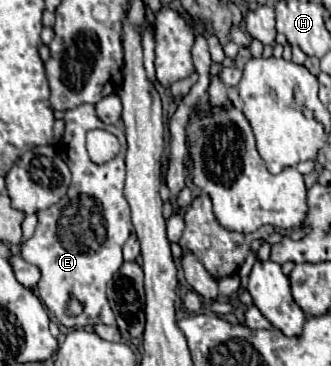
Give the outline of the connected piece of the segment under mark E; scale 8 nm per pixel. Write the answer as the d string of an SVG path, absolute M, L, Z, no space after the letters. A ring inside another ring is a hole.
M82 104L74 110L64 112L64 122L66 122L66 132L62 136L64 144L64 160L72 172L72 184L68 186L66 196L56 202L54 206L40 210L38 212L38 226L32 238L22 242L22 258L34 266L40 268L42 278L36 286L38 298L44 302L44 306L52 312L52 316L66 328L92 328L94 324L114 324L114 312L110 308L110 302L106 298L106 284L114 276L114 272L120 270L122 266L122 246L132 234L132 222L130 222L130 208L124 200L124 152L126 152L126 138L124 132L116 126L106 126L98 116L92 104ZM92 128L106 128L112 130L112 134L120 140L120 152L116 158L112 158L106 164L94 164L88 158L84 138L86 132ZM74 296L84 304L84 312L76 318L66 314L66 302L68 298Z

